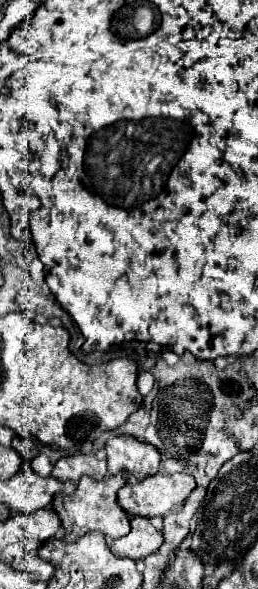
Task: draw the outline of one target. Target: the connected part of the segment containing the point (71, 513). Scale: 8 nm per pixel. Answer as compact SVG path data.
M118 472L116 476L110 476L108 480L94 480L90 476L82 476L82 480L78 482L78 488L74 494L64 494L58 492L54 494L52 500L52 508L58 512L62 526L64 526L64 540L66 542L76 542L78 538L82 538L84 534L98 530L102 532L108 540L116 540L120 536L126 536L130 532L130 516L118 506L116 494L118 490L126 484L126 472Z

